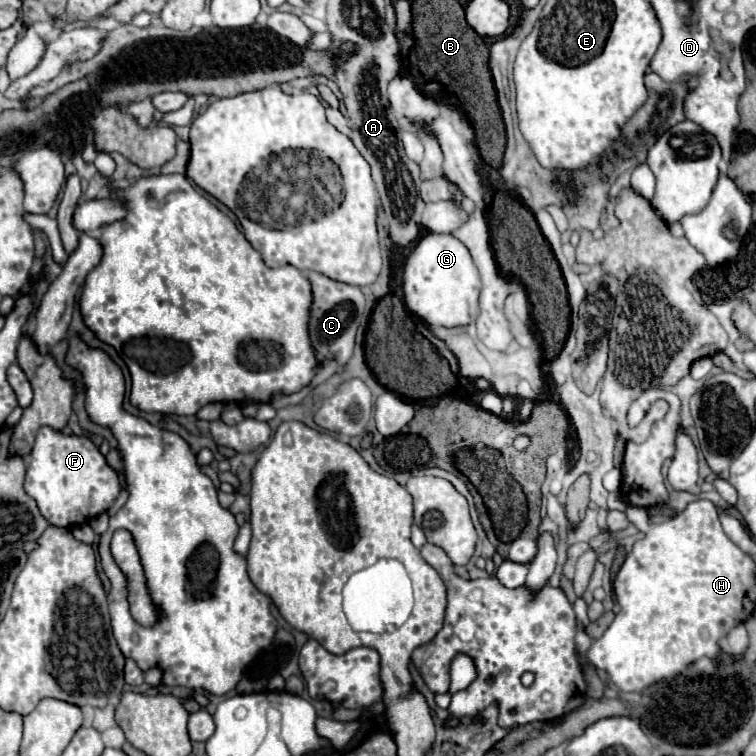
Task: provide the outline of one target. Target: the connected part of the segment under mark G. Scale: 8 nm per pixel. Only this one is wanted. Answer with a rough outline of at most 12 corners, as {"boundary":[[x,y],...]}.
{"boundary":[[453,234],[405,262],[403,300],[431,328],[471,324],[481,280]]}

